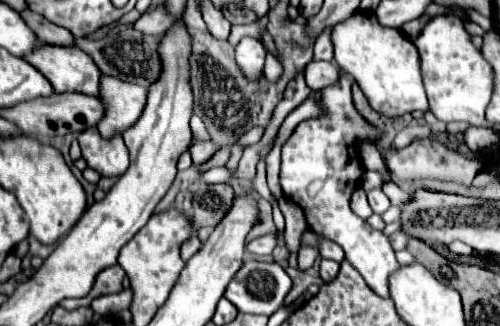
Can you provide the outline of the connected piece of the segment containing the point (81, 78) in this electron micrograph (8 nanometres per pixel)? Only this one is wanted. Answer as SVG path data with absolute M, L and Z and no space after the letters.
M42 43L38 53L30 53L26 59L36 67L54 87L56 93L76 91L84 95L98 95L100 69L94 61L78 47L58 47Z

